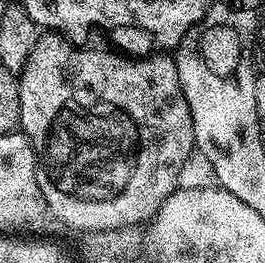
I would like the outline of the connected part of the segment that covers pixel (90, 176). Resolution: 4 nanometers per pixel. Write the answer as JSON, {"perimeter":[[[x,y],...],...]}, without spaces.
{"perimeter":[[[46,32],[39,35],[32,54],[28,54],[28,62],[18,76],[20,90],[20,128],[30,139],[34,155],[38,158],[38,181],[40,194],[44,198],[47,209],[58,220],[63,220],[70,228],[75,228],[78,234],[90,231],[106,231],[109,228],[130,227],[133,224],[146,224],[153,221],[162,209],[162,204],[179,187],[178,175],[182,172],[182,163],[195,151],[194,123],[192,110],[184,98],[184,90],[180,86],[178,61],[173,55],[146,56],[143,60],[129,60],[126,56],[117,56],[114,52],[101,52],[91,46],[79,46],[70,43],[65,36],[56,32]]]}

